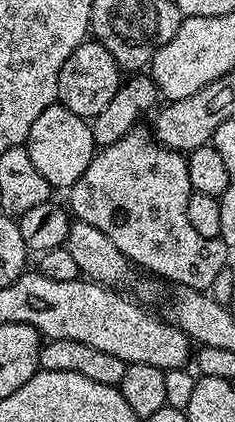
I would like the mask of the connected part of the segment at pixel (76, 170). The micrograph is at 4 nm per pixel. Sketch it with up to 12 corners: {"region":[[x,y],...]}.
{"region":[[57,101],[24,146],[54,189],[96,154],[90,123]]}

